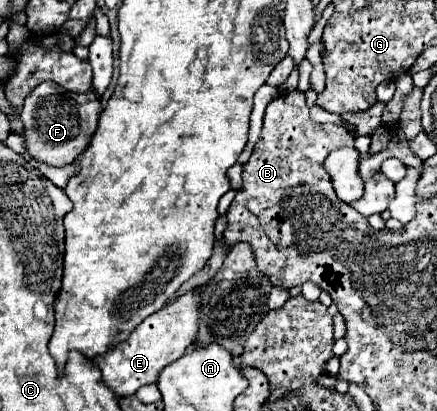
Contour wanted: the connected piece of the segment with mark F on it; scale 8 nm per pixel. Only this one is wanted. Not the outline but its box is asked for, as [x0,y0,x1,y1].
[19,81,101,167]

